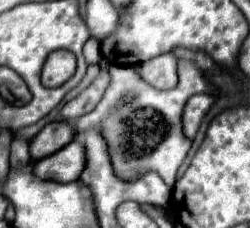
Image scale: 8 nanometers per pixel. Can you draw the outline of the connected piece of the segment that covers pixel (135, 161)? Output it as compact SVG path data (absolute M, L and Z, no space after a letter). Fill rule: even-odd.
M190 61L180 63L180 81L174 89L170 91L158 91L144 83L134 67L110 67L110 77L112 83L104 93L104 99L96 105L96 109L80 119L74 121L76 129L76 139L86 133L86 129L100 129L108 153L110 153L110 163L114 167L116 177L122 181L136 181L148 171L156 171L168 185L174 185L176 171L182 165L192 141L182 135L182 125L180 125L180 115L182 107L188 101L190 95L194 93L216 93L210 83L202 77L198 67ZM132 93L132 101L124 103L124 95Z

